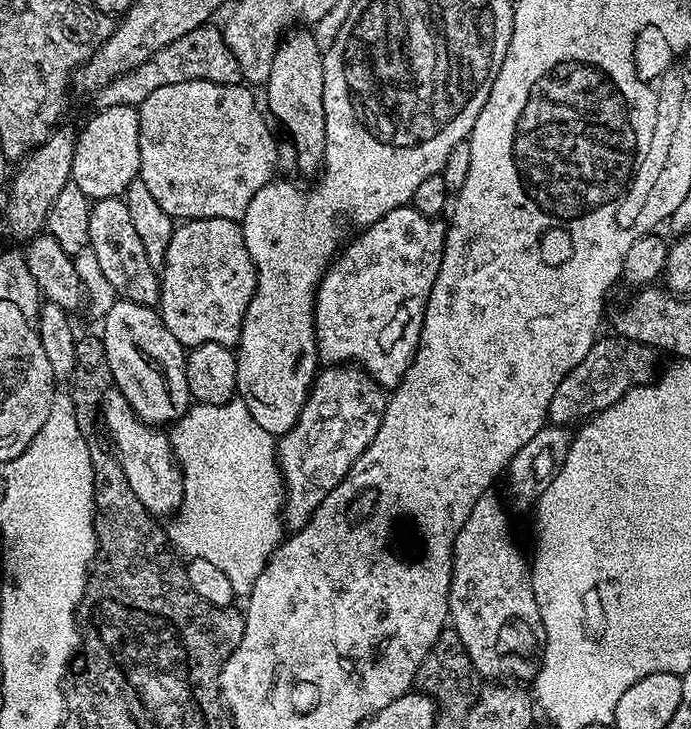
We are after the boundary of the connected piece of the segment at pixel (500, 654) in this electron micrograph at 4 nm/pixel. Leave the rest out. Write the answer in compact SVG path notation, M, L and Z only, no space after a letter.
M485 494L474 502L470 518L458 530L458 538L452 547L452 581L448 595L448 615L451 627L462 638L466 654L470 654L472 667L481 677L489 676L492 682L531 681L540 669L540 657L544 654L546 630L542 626L542 614L532 589L532 573L526 556L516 549L512 532L508 529L508 516L493 494Z

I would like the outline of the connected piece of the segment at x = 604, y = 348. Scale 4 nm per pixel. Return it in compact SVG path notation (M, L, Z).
M608 334L605 340L604 337L597 339L590 354L586 354L586 358L558 382L558 390L554 390L554 398L550 398L547 419L553 424L570 426L614 406L614 402L621 400L632 388L649 383L657 375L656 356L657 349L627 340L624 336Z

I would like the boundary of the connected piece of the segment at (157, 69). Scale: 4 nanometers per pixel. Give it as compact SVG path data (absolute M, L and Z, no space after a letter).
M211 23L203 24L200 28L190 30L190 34L182 34L178 42L170 42L158 54L154 54L145 64L132 68L124 76L112 80L98 93L99 102L103 107L130 104L139 106L158 86L170 86L174 82L190 82L191 80L205 80L219 84L241 83L238 58L234 58L234 50L226 46L226 38L219 27L212 28Z

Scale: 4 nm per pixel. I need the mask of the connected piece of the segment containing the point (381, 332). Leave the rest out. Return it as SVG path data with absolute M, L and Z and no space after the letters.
M405 206L390 210L378 222L367 225L364 232L352 245L345 247L328 265L328 271L320 279L320 287L316 291L316 345L320 351L321 361L332 366L356 365L364 369L381 388L391 390L400 383L400 379L406 374L406 370L412 365L412 359L418 346L418 338L422 334L422 322L424 321L424 311L426 302L430 298L430 290L434 286L434 278L438 278L438 270L442 266L442 254L444 253L444 234L446 231L445 221L440 218L433 218L422 214L418 209Z

